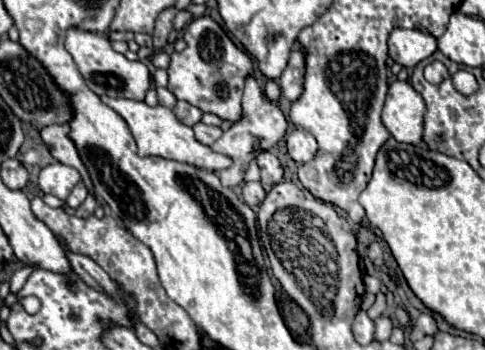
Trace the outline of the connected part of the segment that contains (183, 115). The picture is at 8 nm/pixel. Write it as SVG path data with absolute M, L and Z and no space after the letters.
M178 101L174 107L174 113L184 125L190 125L190 127L202 119L202 111L198 107L186 103L186 101Z

